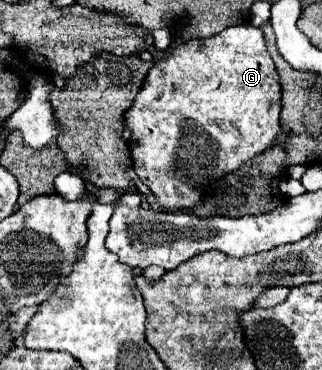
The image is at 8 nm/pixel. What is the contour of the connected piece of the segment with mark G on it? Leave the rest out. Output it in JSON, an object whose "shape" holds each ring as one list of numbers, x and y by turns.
{"shape":[[250,23,174,47,170,57,154,63,132,107,124,115,130,129,128,147,138,179,166,209,196,205,206,185,238,169,274,143,280,131,280,93,278,71,266,51,264,35]]}

